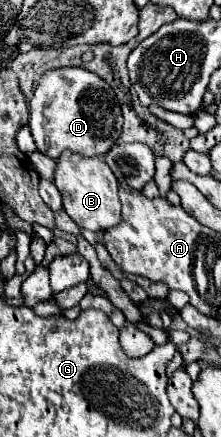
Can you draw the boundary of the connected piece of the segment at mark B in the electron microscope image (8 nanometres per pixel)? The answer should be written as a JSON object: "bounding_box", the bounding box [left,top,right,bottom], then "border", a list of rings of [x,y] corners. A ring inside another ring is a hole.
{"bounding_box":[54,152,120,232],"border":[[[62,152],[56,160],[54,184],[62,194],[64,212],[84,230],[98,232],[108,230],[120,222],[120,200],[118,200],[118,180],[102,158],[86,158],[72,152]]]}

